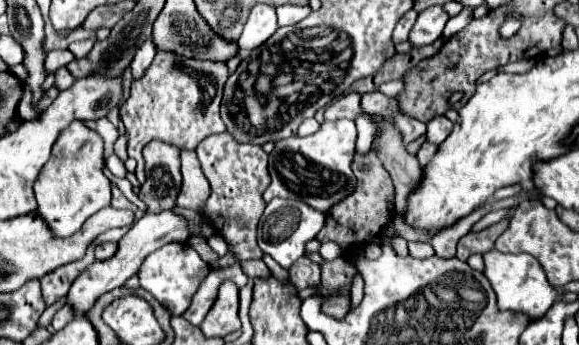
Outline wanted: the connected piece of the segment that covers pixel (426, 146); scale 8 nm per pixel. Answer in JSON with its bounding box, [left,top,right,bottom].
[416,141,438,165]

